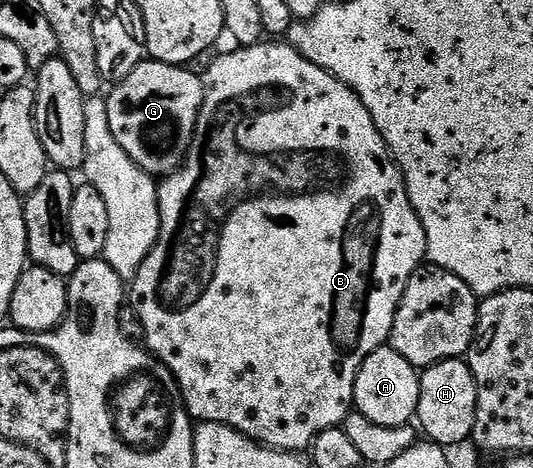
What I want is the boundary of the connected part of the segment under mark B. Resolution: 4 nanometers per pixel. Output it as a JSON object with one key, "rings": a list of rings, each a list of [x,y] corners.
{"rings":[[[263,42],[253,44],[247,48],[241,46],[233,49],[235,52],[226,52],[210,68],[210,80],[208,76],[208,87],[206,96],[202,100],[202,109],[198,115],[198,128],[194,132],[194,140],[190,144],[190,150],[186,153],[186,162],[176,171],[171,172],[157,185],[159,202],[159,236],[158,241],[151,248],[151,252],[144,258],[139,272],[135,274],[132,283],[128,288],[128,304],[134,307],[134,312],[138,315],[138,320],[142,323],[142,332],[146,335],[144,344],[149,351],[153,352],[154,357],[164,366],[168,366],[170,373],[178,380],[178,388],[182,392],[182,397],[186,403],[186,408],[195,421],[205,422],[207,424],[223,424],[229,428],[235,428],[237,432],[243,432],[250,436],[259,444],[264,444],[268,448],[278,448],[282,452],[302,452],[309,449],[324,430],[337,428],[345,425],[346,416],[354,408],[354,383],[356,374],[360,366],[365,362],[366,356],[372,354],[375,350],[383,347],[390,339],[392,322],[396,318],[398,304],[402,301],[404,290],[412,278],[412,274],[418,268],[423,267],[426,255],[426,235],[424,226],[408,198],[406,183],[402,177],[402,171],[398,169],[398,163],[395,162],[386,147],[386,140],[376,130],[372,122],[372,114],[360,102],[360,98],[348,87],[342,80],[336,79],[332,74],[328,74],[320,66],[308,62],[295,48],[290,47],[286,42]]]}

